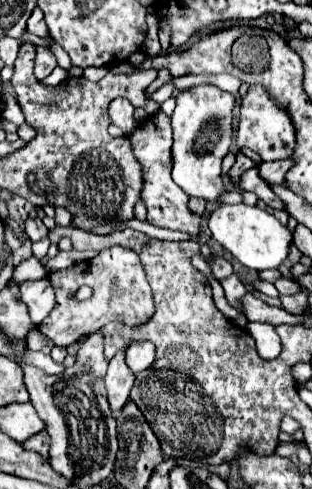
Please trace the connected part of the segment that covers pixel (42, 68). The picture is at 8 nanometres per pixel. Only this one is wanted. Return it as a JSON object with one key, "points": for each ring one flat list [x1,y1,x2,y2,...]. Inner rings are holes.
{"points":[[44,46,36,48,34,76,36,76,38,80,42,80,42,78,46,78,54,68,56,68,56,58,54,58,54,54,52,54,48,48,44,48]]}

